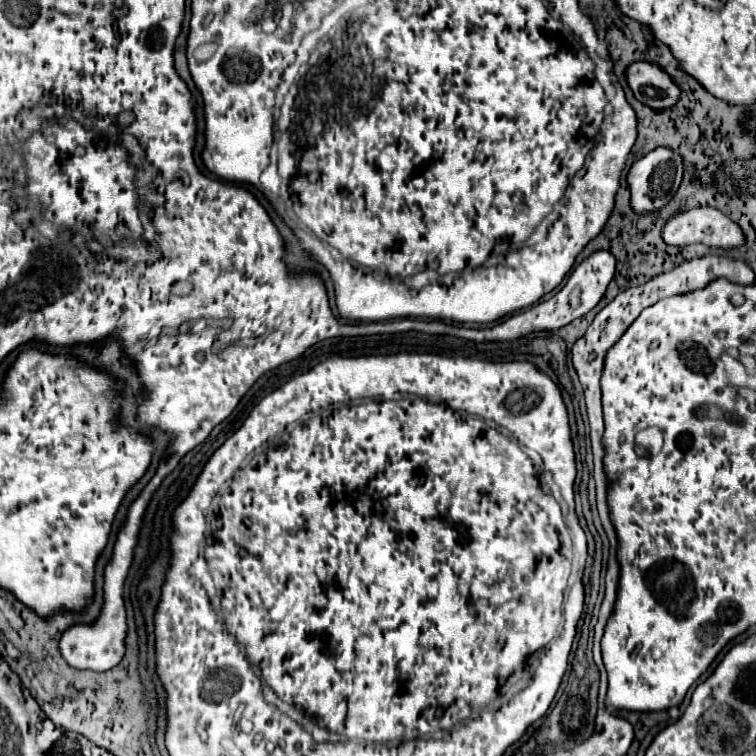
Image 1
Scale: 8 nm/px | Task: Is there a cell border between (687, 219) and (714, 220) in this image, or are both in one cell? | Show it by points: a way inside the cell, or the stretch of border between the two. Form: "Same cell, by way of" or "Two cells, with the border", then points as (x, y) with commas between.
Same cell, by way of (701, 219)

